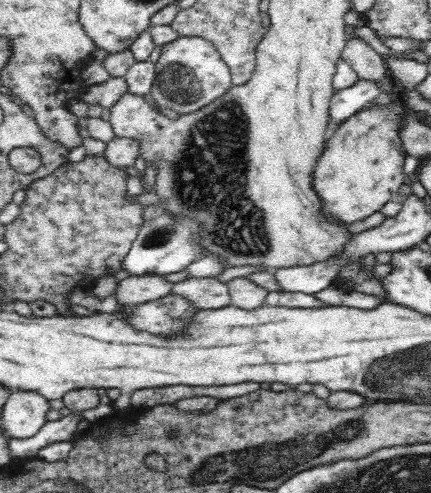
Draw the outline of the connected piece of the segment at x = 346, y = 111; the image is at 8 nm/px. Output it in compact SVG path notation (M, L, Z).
M362 79L346 89L336 90L329 107L329 119L336 127L340 127L358 112L368 109L379 94L380 87L376 83Z

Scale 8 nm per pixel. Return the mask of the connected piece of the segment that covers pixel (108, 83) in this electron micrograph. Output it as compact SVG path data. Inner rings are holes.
M110 77L99 85L84 88L78 99L88 107L99 105L102 109L110 109L126 93L128 93L128 87L126 87L124 77Z

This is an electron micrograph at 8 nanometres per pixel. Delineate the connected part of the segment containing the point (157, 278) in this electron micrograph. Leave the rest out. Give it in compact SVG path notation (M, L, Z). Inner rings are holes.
M164 274L131 275L119 282L115 296L119 304L142 304L172 294L173 284Z

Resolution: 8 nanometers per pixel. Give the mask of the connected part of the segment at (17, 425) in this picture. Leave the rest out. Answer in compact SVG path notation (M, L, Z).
M16 391L8 397L8 400L3 406L3 417L1 420L1 427L5 430L5 434L11 438L30 438L34 436L39 428L44 426L48 421L46 419L46 412L52 409L50 400L45 396L34 391Z

